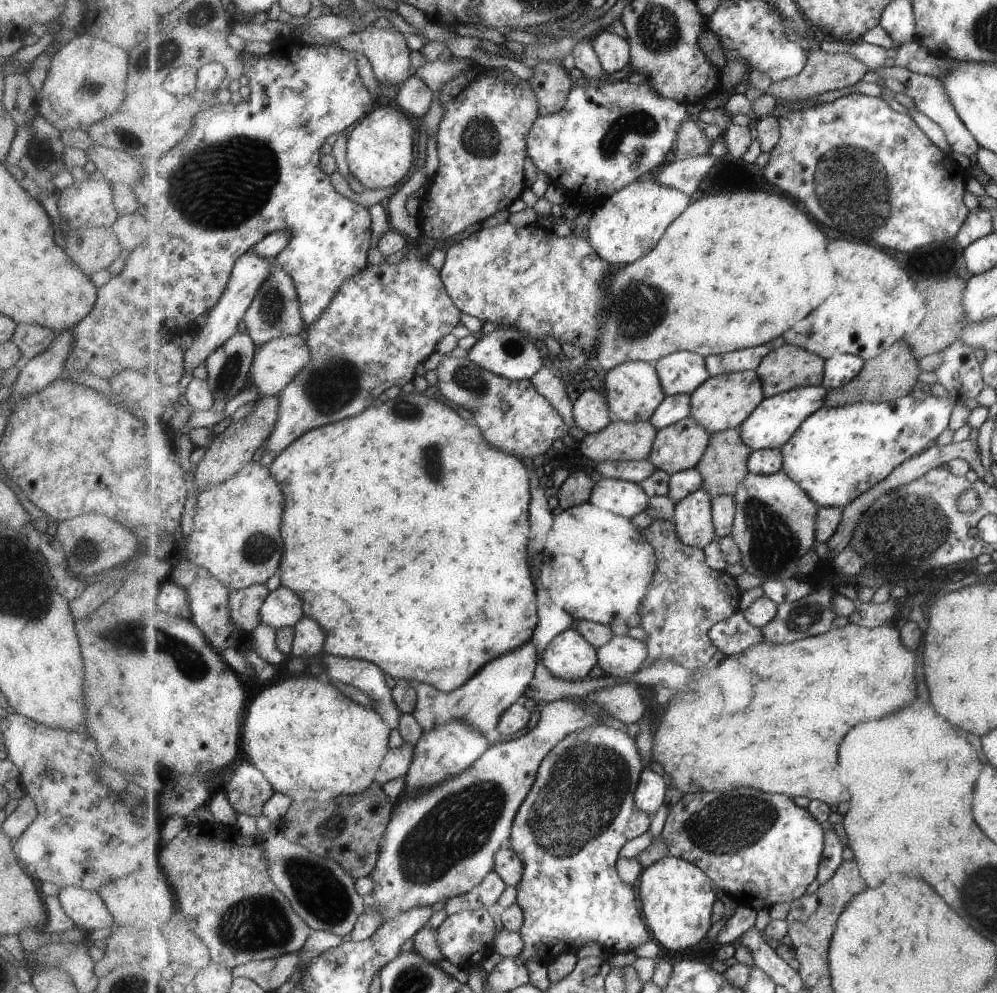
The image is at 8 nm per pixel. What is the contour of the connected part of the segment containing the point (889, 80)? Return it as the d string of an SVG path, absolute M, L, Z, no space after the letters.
M895 64L893 67L881 67L877 72L885 80L885 86L893 93L900 92L912 98L915 106L927 117L937 123L943 130L947 143L950 146L950 153L957 155L965 160L973 154L978 144L975 142L971 133L965 128L958 114L951 104L951 97L947 94L947 89L941 77L922 75L901 65Z

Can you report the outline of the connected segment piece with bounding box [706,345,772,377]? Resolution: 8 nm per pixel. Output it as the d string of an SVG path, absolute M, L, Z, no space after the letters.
M759 345L720 355L709 355L706 358L706 365L710 370L711 377L723 373L736 373L746 370L756 371L771 351L769 346Z

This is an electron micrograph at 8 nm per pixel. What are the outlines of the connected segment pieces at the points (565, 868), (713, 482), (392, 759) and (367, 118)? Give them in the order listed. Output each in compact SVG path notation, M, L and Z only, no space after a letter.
M603 724L590 726L566 736L541 763L534 787L531 789L530 795L527 796L522 807L519 809L518 815L515 817L510 836L512 847L518 852L524 864L524 875L517 886L518 903L524 910L525 915L524 925L520 930L525 943L521 956L524 961L529 960L529 958L537 958L536 960L547 965L553 962L560 954L567 952L576 954L581 946L591 944L591 942L597 942L606 953L627 952L627 950L634 951L641 944L645 944L651 938L651 935L653 935L648 928L644 914L641 914L641 910L637 906L635 888L633 888L633 885L624 883L617 869L618 858L620 857L622 848L630 840L649 831L650 824L652 823L653 816L640 809L636 803L636 790L639 786L644 766L645 762L641 759L635 738L629 736L625 729L615 729Z
M742 425L723 432L714 432L710 437L710 447L707 448L706 454L696 466L704 478L702 488L710 492L713 497L719 495L735 496L743 480L750 473L748 462L754 450L747 446L742 438Z
M403 743L399 747L389 749L379 767L376 780L382 785L393 779L404 780L414 759L414 748L415 746L411 748L409 744Z
M373 107L349 130L347 162L351 174L365 189L391 188L409 176L415 158L415 128L411 117L401 108Z

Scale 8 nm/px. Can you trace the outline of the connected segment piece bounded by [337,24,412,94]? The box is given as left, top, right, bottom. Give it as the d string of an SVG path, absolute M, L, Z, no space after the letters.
M369 24L355 35L341 37L337 40L337 45L344 49L367 55L380 82L397 87L397 94L399 94L404 82L412 75L411 68L409 67L411 66L411 60L409 60L411 50L407 46L406 37L407 34L382 30Z

